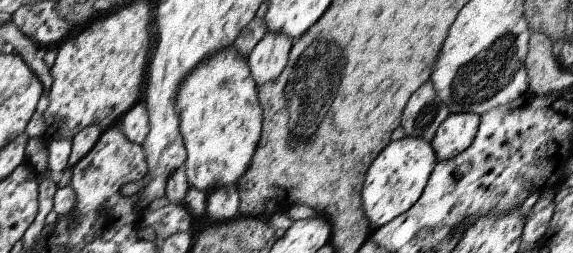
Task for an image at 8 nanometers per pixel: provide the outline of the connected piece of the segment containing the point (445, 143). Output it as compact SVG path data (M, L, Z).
M449 113L431 139L437 161L449 160L472 145L481 116L476 113Z

